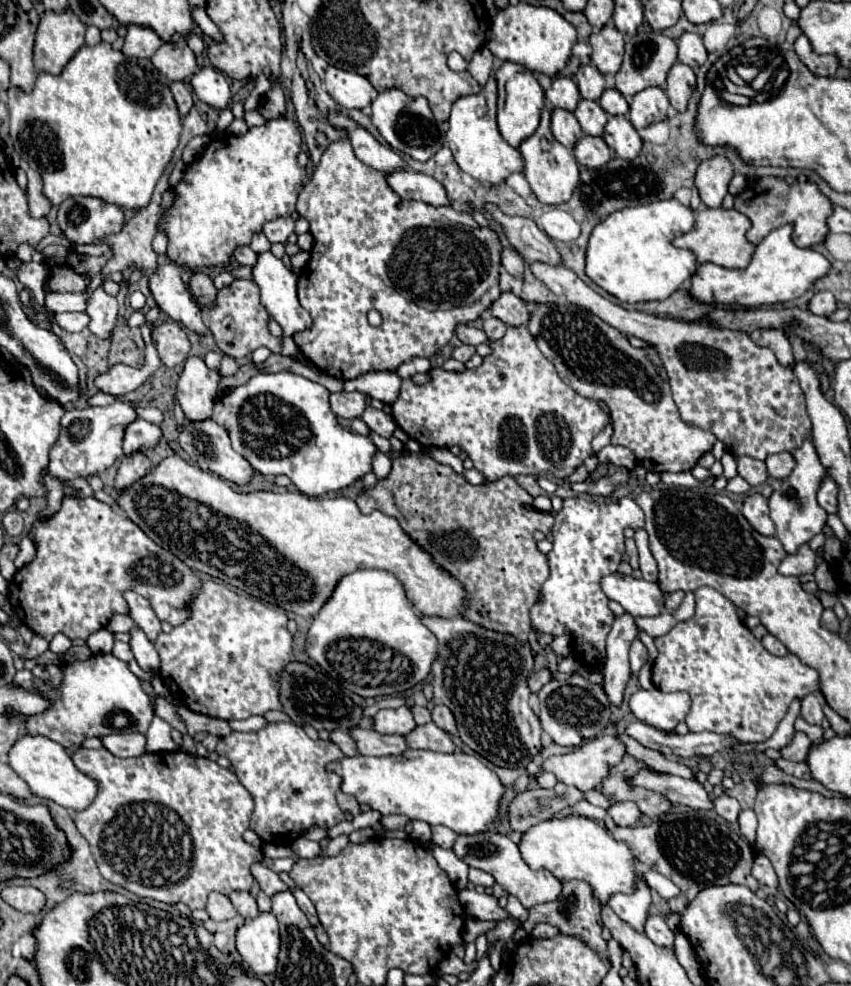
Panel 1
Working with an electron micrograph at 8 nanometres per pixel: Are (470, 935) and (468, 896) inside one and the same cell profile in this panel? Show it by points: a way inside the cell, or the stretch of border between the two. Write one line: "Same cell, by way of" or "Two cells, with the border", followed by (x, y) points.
Two cells, with the border (468, 917), (492, 921)

